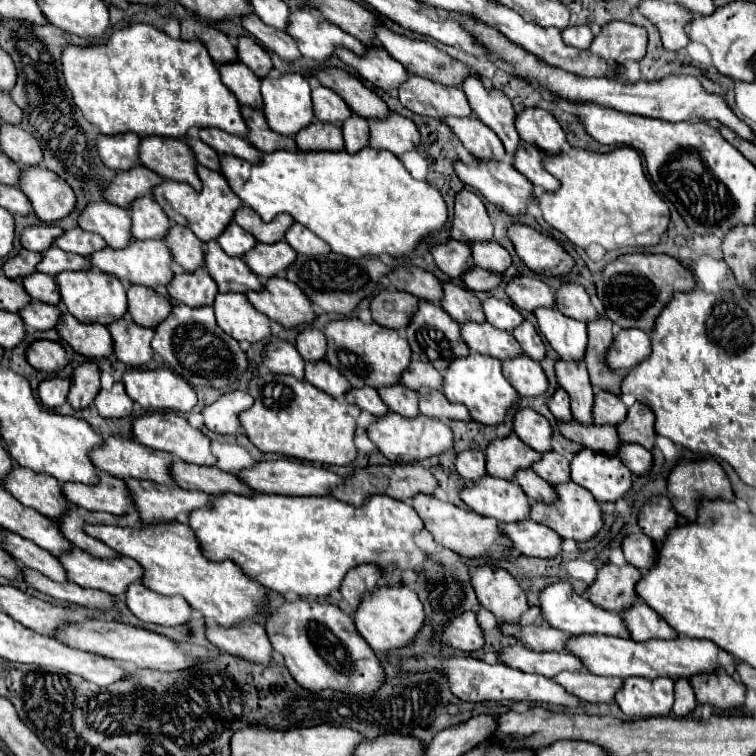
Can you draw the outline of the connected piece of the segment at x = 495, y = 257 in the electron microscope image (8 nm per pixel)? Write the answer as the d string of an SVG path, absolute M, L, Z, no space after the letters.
M496 241L476 243L476 245L470 245L470 249L472 249L474 265L478 265L478 267L482 267L486 271L504 273L512 265L510 253L502 245L498 245Z

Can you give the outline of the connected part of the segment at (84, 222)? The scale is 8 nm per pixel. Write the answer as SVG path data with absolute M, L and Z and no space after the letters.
M108 201L88 205L78 217L78 225L84 231L98 233L112 249L124 249L134 241L130 213Z

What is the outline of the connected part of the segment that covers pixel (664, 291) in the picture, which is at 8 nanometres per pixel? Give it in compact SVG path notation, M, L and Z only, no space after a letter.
M620 255L604 271L602 279L596 283L598 299L606 307L606 317L618 323L622 329L642 329L652 335L656 317L668 305L674 293L688 293L696 289L694 273L684 267L678 259L668 255Z

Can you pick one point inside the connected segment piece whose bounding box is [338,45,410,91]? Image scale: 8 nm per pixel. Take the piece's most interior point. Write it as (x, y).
(383, 71)

